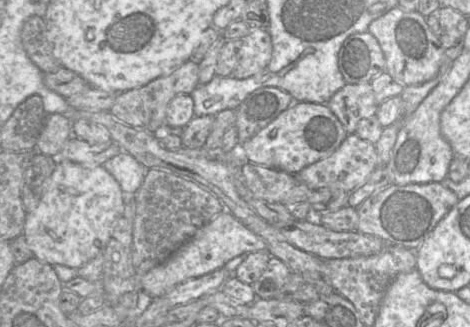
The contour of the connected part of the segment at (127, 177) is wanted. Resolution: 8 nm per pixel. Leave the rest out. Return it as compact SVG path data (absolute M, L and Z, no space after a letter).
M127 152L119 153L102 166L117 180L125 194L134 194L140 188L147 170Z

